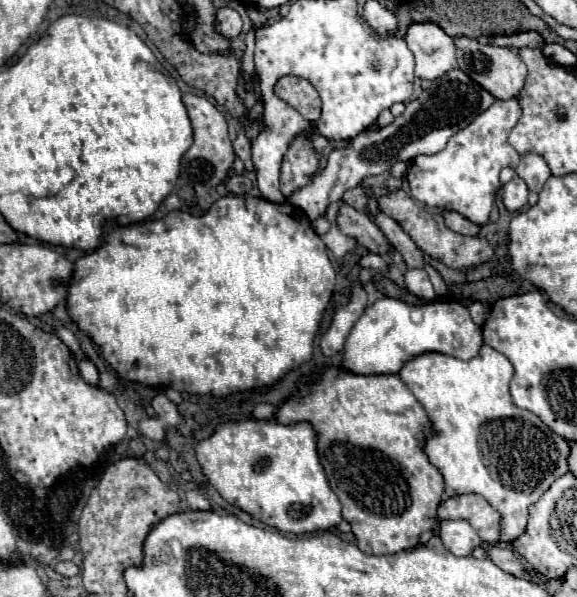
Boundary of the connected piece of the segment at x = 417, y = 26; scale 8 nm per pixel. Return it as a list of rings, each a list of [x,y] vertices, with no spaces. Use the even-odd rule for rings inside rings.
[[[413,23],[405,41],[415,55],[415,75],[419,79],[437,79],[457,65],[453,37],[445,35],[435,23]]]

